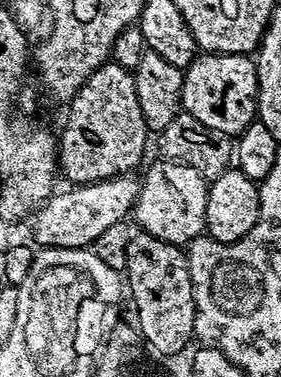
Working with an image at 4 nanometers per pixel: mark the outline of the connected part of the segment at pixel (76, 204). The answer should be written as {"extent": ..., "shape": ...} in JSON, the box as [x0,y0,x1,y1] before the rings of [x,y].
{"extent":[33,175,140,248],"shape":[[[133,175],[115,176],[112,180],[102,180],[98,184],[80,184],[67,187],[67,192],[55,191],[54,195],[33,213],[34,228],[38,231],[39,245],[48,248],[90,248],[108,226],[116,222],[127,219],[134,211],[134,204],[138,200],[138,190],[140,187],[137,179],[133,180]]]}

